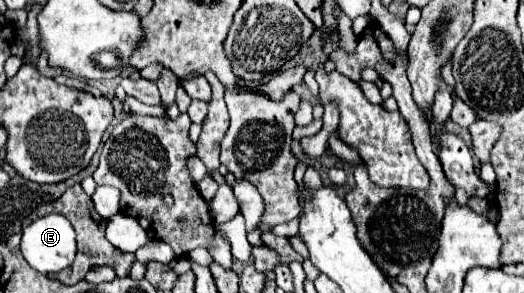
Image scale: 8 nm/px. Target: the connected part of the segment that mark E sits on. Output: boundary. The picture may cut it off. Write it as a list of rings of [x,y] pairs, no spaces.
[[[45,215],[23,227],[21,253],[41,273],[57,273],[73,263],[75,231],[61,215]]]

